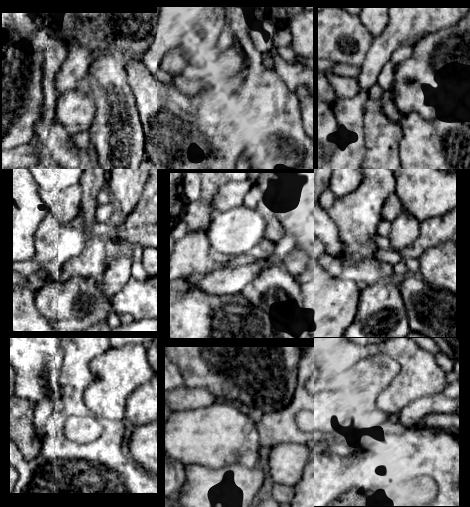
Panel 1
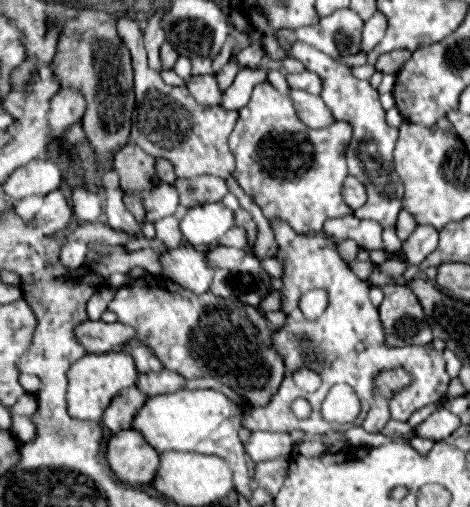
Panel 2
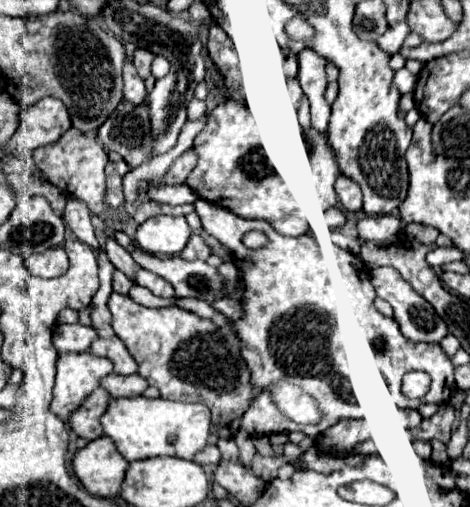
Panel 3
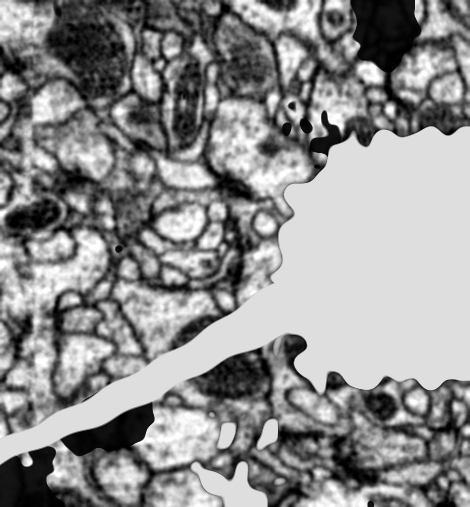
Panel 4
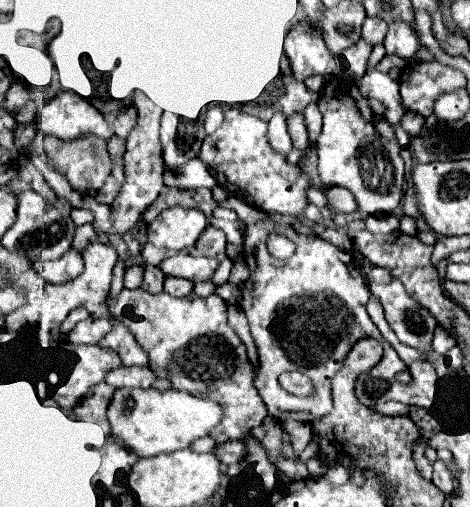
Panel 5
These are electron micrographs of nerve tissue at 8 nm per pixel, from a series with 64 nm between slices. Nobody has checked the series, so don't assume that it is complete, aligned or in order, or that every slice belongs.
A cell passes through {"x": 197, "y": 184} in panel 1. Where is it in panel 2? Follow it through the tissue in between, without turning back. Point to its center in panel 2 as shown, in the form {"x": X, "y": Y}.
{"x": 200, "y": 191}

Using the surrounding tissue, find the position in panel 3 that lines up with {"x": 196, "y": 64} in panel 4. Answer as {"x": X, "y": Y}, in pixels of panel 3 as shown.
{"x": 184, "y": 82}

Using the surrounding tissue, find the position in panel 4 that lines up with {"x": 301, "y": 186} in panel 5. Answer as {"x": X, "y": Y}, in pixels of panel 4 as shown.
{"x": 292, "y": 172}

